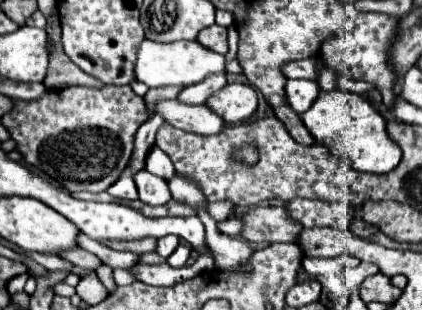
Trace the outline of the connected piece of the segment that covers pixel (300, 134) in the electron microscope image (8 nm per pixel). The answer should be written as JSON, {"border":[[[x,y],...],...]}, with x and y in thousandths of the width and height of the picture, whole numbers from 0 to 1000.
{"border":[[[664,342],[664,348],[654,355],[654,368],[664,368],[659,381],[673,394],[678,419],[687,426],[687,439],[701,445],[701,458],[716,458],[716,465],[744,465],[744,445],[739,445],[739,432],[725,419],[716,381],[711,381],[706,368],[697,368],[682,342]]]}

